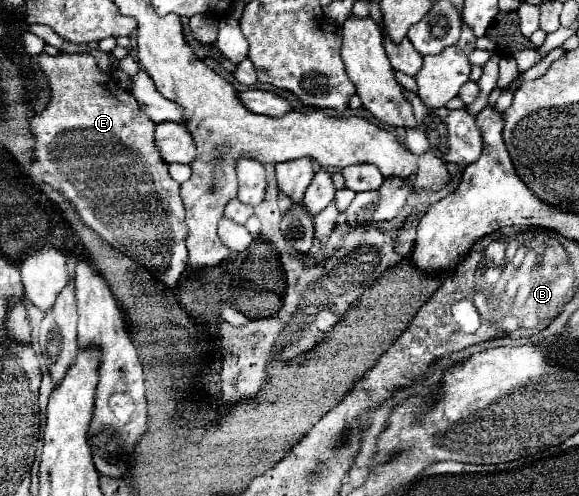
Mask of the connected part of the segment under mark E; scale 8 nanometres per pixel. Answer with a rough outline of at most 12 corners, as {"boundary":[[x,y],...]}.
{"boundary":[[40,55],[28,177],[168,289],[180,185],[92,55]]}

